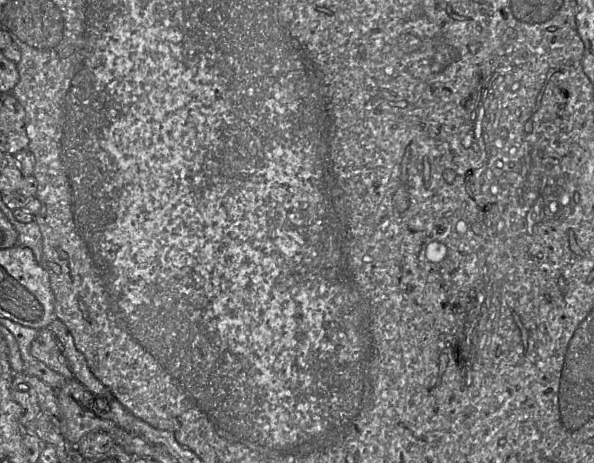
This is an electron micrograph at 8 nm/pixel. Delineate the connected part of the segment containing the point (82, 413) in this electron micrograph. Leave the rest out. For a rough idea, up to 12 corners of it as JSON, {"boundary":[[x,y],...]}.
{"boundary":[[78,381],[56,390],[64,438],[77,446],[117,426],[94,412],[95,396]]}

